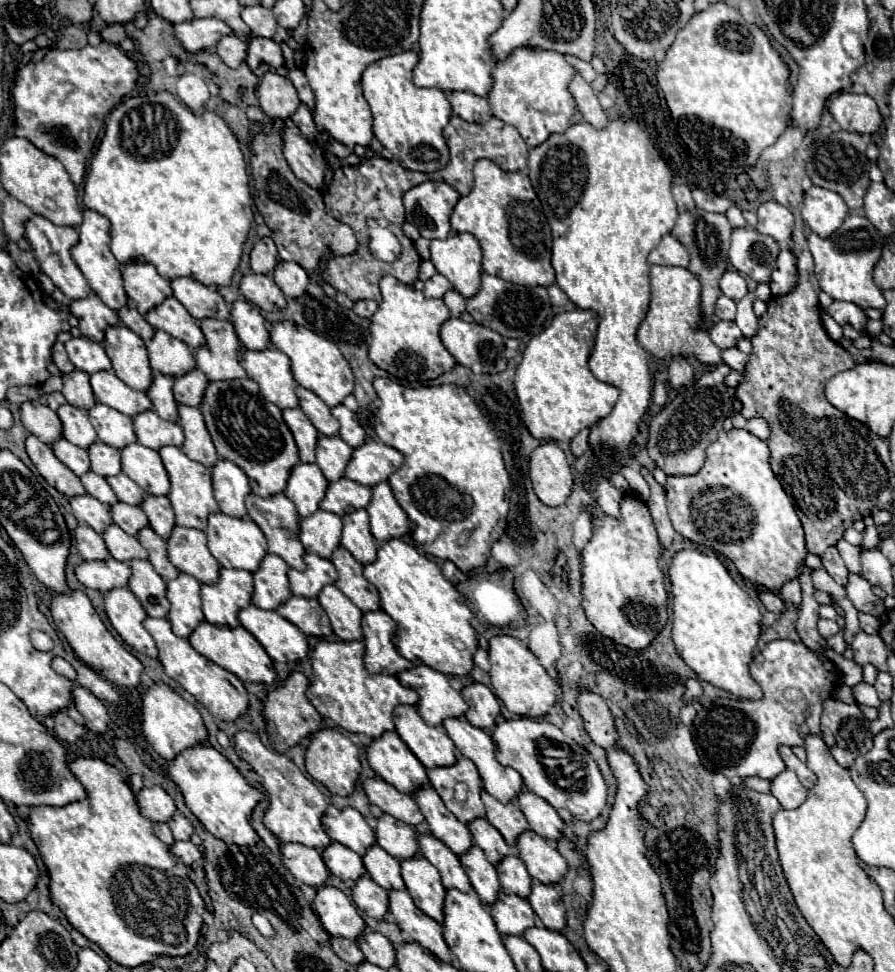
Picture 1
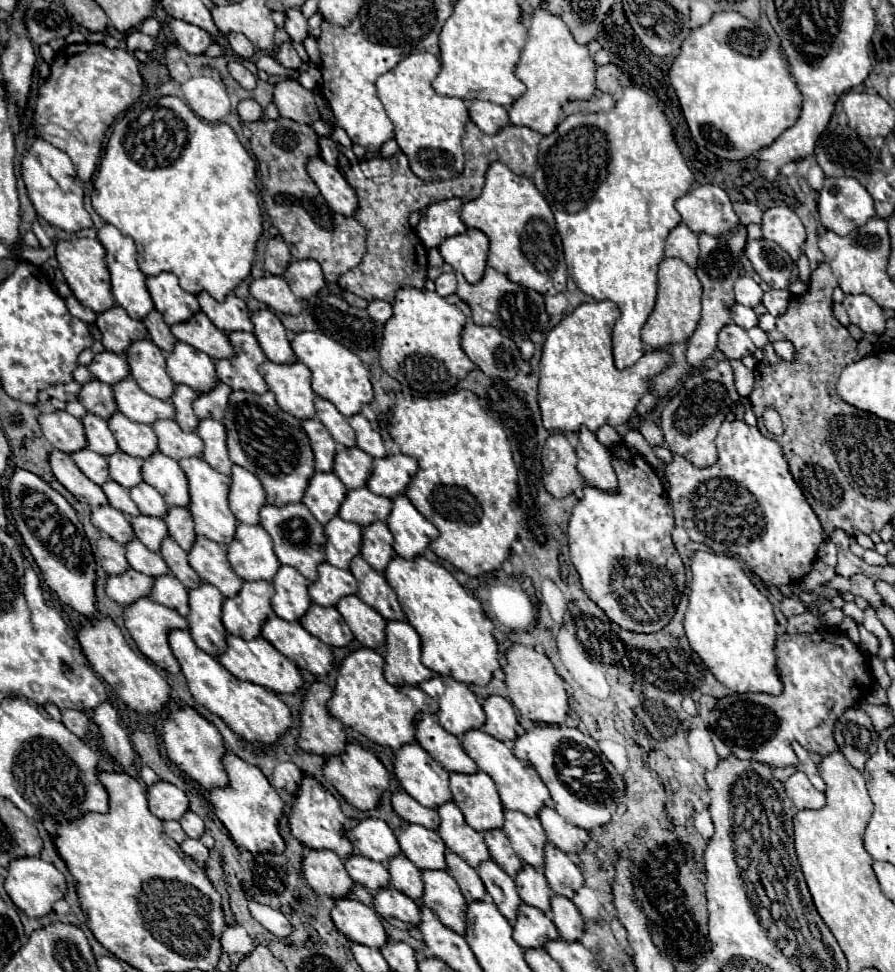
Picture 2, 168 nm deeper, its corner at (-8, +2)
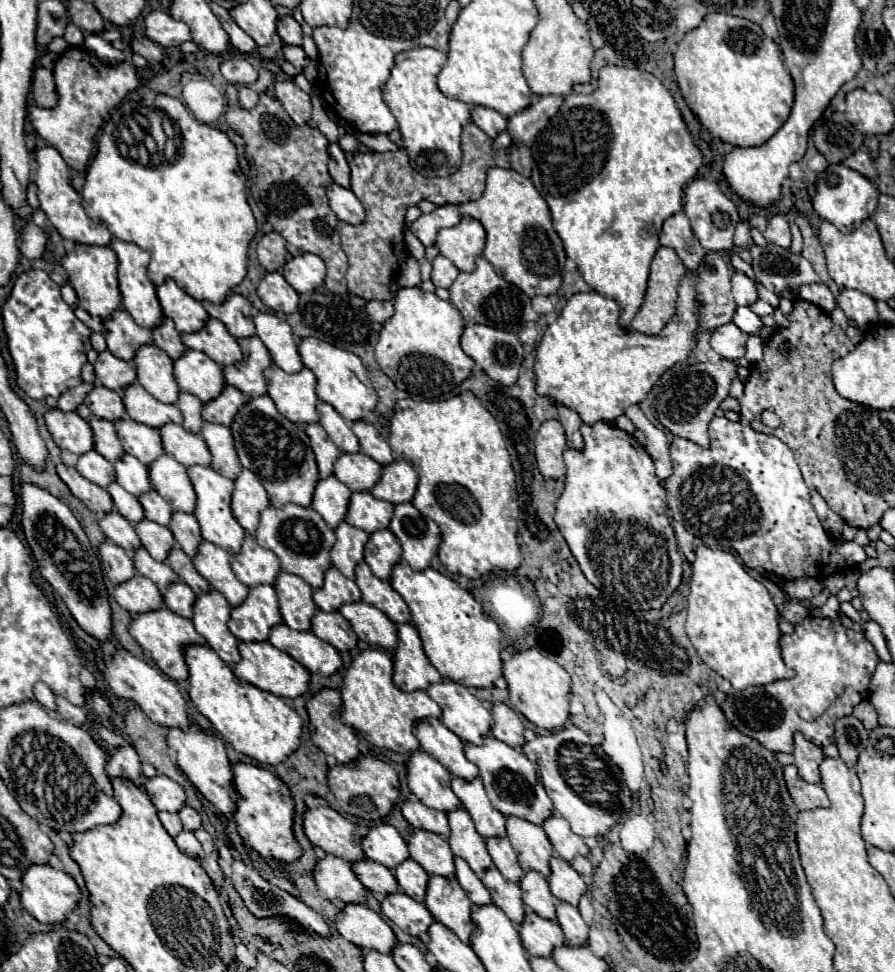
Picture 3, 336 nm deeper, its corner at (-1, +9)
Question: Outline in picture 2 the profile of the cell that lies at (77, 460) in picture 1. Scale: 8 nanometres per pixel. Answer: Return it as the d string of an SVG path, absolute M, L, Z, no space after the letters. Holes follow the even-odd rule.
M83 448L83 450L73 452L71 458L73 458L75 464L79 466L79 470L81 470L89 480L93 480L95 484L103 484L103 482L109 478L109 474L107 474L107 458L105 458L105 456Z

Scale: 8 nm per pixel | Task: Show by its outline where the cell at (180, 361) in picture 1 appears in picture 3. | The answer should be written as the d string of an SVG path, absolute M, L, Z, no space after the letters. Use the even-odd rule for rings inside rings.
M188 349L180 359L174 361L174 375L182 391L190 391L202 403L208 403L226 387L226 379L222 375L222 365L212 361L202 351Z

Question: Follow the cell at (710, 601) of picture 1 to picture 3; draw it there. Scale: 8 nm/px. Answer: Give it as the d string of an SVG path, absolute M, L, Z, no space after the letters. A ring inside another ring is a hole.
M698 547L696 561L692 563L692 581L690 581L690 595L688 595L688 621L686 633L696 647L698 655L704 663L714 669L720 677L728 679L734 689L742 691L752 685L768 685L778 679L792 679L794 671L788 669L780 655L780 629L778 629L780 613L768 593L768 589L748 575L742 563L732 553L722 549Z

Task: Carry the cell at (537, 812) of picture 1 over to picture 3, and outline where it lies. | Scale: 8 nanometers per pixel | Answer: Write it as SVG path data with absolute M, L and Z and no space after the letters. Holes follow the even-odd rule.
M550 817L546 823L544 823L544 831L550 839L550 843L554 845L554 851L560 859L566 859L568 863L572 863L572 859L576 855L588 855L590 849L588 845L584 843L584 837L576 835L568 821L562 819L562 817Z

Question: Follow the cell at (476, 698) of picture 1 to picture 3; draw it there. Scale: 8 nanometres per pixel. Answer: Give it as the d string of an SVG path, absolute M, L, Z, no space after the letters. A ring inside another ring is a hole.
M494 703L492 705L492 715L494 715L494 727L492 735L500 741L504 741L510 747L522 747L526 743L524 737L524 723L516 715L514 709L510 709L504 703Z

